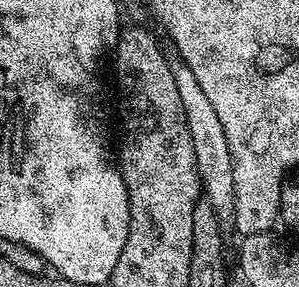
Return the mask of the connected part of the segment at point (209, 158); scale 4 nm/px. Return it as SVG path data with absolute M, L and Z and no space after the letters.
M180 58L170 59L171 74L175 74L175 86L179 86L179 99L183 102L183 114L187 130L191 130L191 146L195 146L195 166L203 185L204 195L211 202L215 214L222 218L232 217L235 210L235 166L231 158L231 146L227 146L227 134L215 115L215 109L203 94L195 74Z

